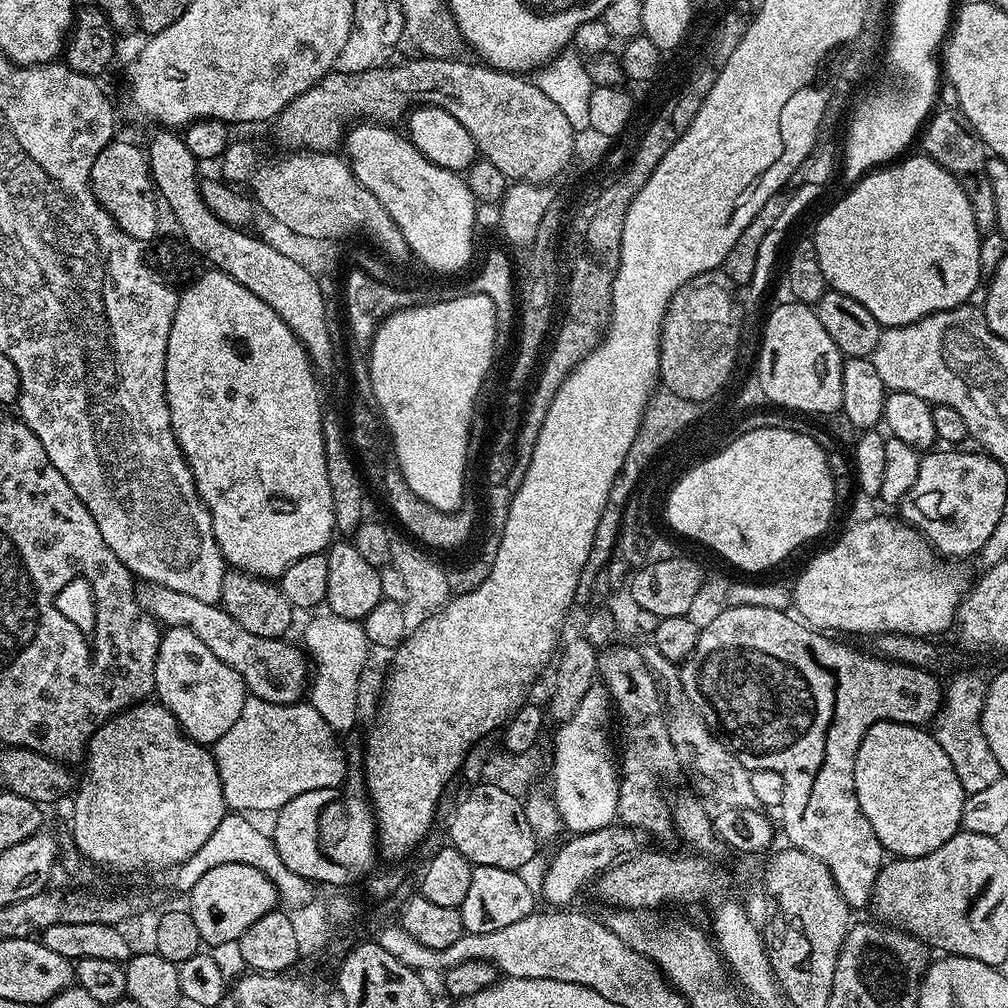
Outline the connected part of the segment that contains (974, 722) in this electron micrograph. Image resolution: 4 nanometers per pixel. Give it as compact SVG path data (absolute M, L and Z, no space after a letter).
M964 672L961 676L953 675L952 681L946 684L942 692L942 703L934 721L934 735L938 746L946 750L946 758L950 758L950 766L954 766L954 774L958 774L958 782L962 782L962 790L966 794L986 790L994 782L998 782L1001 770L998 758L990 750L990 742L986 742L986 734L982 734L982 706L984 705L985 677L975 676L972 672Z

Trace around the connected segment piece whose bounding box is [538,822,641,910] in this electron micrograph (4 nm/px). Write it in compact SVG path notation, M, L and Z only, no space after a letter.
M612 823L608 828L602 830L590 830L589 832L578 832L567 837L569 840L557 850L544 872L544 881L538 884L538 892L545 905L560 910L575 898L580 887L593 878L599 877L611 864L617 863L621 858L635 853L641 847L641 837L637 829L621 826L619 823Z

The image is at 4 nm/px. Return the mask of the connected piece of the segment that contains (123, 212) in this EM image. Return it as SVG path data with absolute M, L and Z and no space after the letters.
M113 138L102 150L102 154L98 154L98 158L94 158L92 193L95 194L96 201L112 215L114 222L118 222L122 231L130 234L135 240L147 242L147 240L155 238L156 231L160 228L161 205L158 203L156 185L152 183L152 171L148 168L148 158L145 149L141 145L139 148L138 145L131 144L128 140L120 139Z

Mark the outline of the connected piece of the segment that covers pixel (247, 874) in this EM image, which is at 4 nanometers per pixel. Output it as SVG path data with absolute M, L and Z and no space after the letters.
M229 862L214 866L195 883L192 892L186 896L186 911L194 918L198 934L205 945L235 945L258 918L277 911L278 897L270 878L261 870L242 862Z

